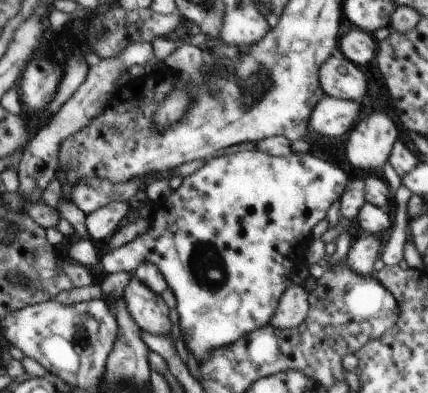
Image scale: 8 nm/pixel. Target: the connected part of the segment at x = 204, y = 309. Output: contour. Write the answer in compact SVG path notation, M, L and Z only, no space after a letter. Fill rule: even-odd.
M254 149L214 158L208 161L207 164L199 170L183 178L182 184L175 189L168 200L165 201L166 206L161 207L153 213L148 232L142 233L131 243L125 244L122 248L108 252L103 256L102 264L106 270L105 274L122 272L122 270L136 274L137 270L144 263L156 263L156 266L159 266L164 276L166 276L166 280L170 283L174 294L178 297L178 311L180 314L179 324L186 348L193 353L201 365L211 358L216 349L234 344L240 337L246 336L246 334L251 333L253 330L262 329L263 326L269 324L271 318L275 316L275 312L279 308L279 302L282 300L284 292L286 292L288 288L294 286L294 283L290 280L292 268L296 266L296 262L304 264L304 256L298 256L298 260L290 260L290 258L294 258L292 252L296 252L296 250L302 246L302 242L306 242L306 240L310 238L312 228L314 228L320 220L326 218L326 212L328 212L328 208L332 206L332 202L341 198L344 192L346 192L344 188L346 188L346 174L344 174L340 168L336 168L336 166L332 166L332 164L320 160L320 158L311 155L311 153L292 152L292 154L285 157L273 157L272 155L266 154L264 151ZM175 208L180 208L178 218L180 218L180 216L184 216L184 218L181 220L175 219Z

